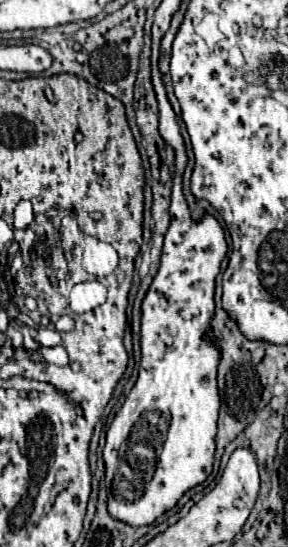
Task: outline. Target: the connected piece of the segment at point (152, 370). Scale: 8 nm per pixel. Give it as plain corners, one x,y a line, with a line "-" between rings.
155,83
155,95
159,101
159,135
175,151
175,175
173,175
173,195
171,195
171,225
165,233
165,245
161,255
159,271
145,295
141,305
141,365
139,377
127,395
121,411
115,415
109,431
107,445
103,449
105,459
105,483
109,493
109,513
133,527
151,525
161,513
175,507
179,497
203,483
213,469
215,435
217,435
217,411
219,411
219,389
217,389
217,363
219,351
207,343
203,337
209,329
209,321
215,309
215,279
220,273
221,259
227,253
227,241
221,225
209,217
207,221
195,223
191,219
189,207
183,197
183,171
187,163
187,153
173,107
167,101
165,87

